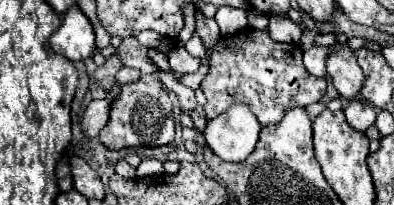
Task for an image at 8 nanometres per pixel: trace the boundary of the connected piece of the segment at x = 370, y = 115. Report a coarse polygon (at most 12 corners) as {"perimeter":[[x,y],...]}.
{"perimeter":[[353,100],[345,116],[357,132],[375,124],[377,112]]}

